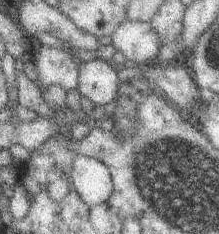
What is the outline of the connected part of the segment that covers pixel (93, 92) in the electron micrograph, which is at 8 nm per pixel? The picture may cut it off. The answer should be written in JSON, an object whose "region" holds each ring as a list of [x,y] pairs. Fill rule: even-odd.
{"region":[[[92,59],[79,66],[77,90],[80,97],[90,99],[96,106],[106,105],[118,97],[118,72],[103,59]]]}

